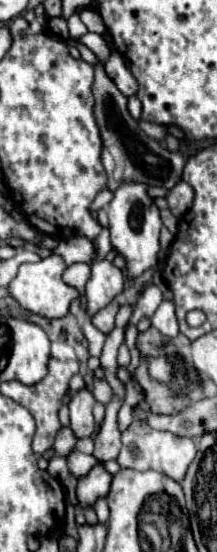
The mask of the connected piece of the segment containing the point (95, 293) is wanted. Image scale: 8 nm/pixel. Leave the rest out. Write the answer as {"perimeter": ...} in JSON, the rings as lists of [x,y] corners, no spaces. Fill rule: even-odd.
{"perimeter":[[[109,261],[95,263],[83,295],[87,299],[85,305],[87,317],[93,317],[97,311],[107,307],[111,299],[123,291],[123,283],[125,283],[123,271],[117,269],[113,263]]]}

